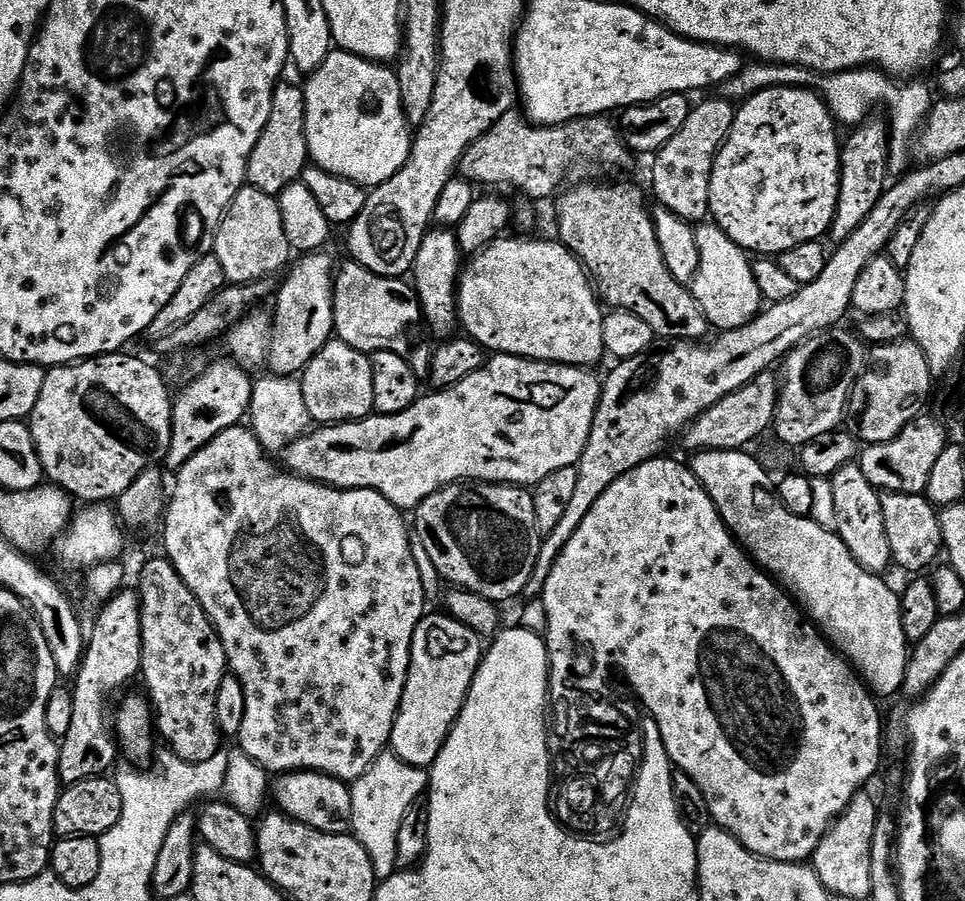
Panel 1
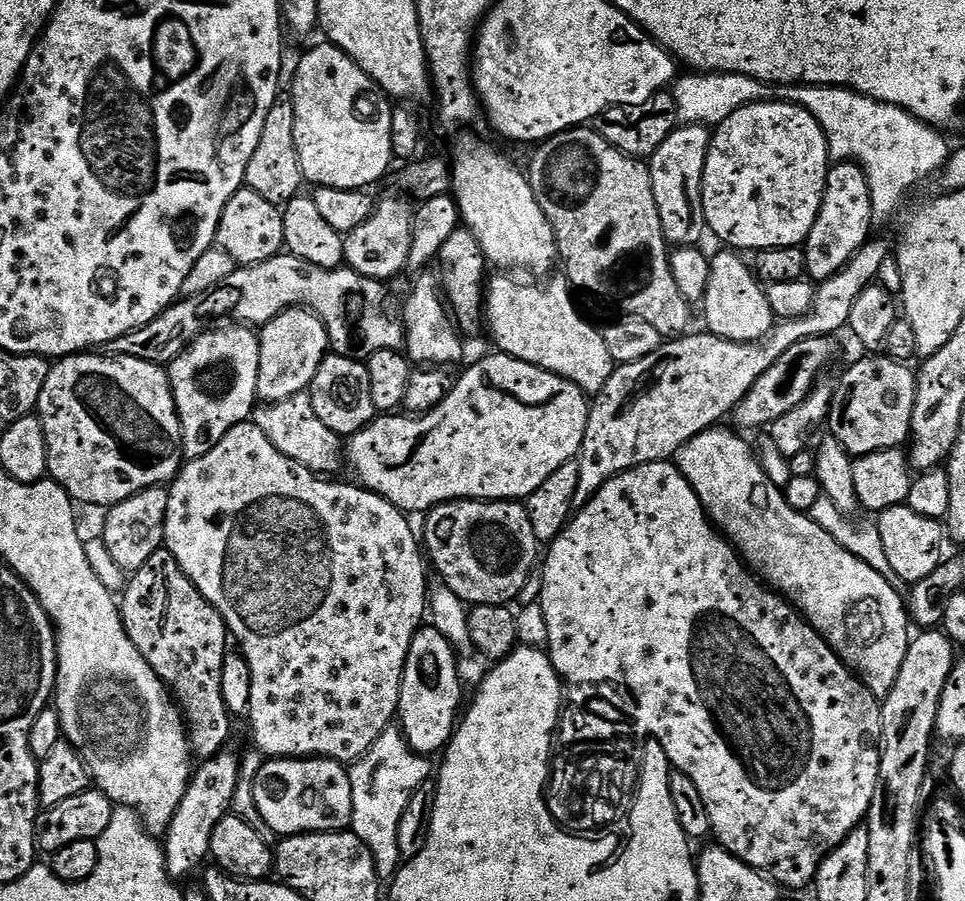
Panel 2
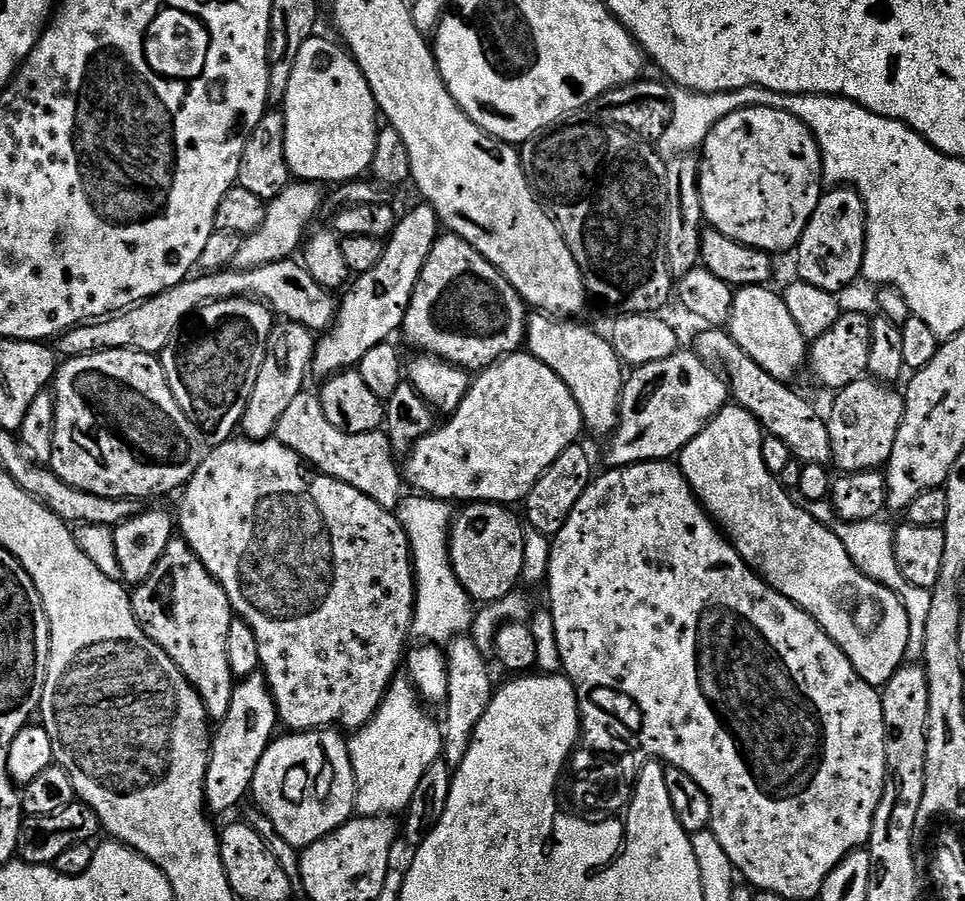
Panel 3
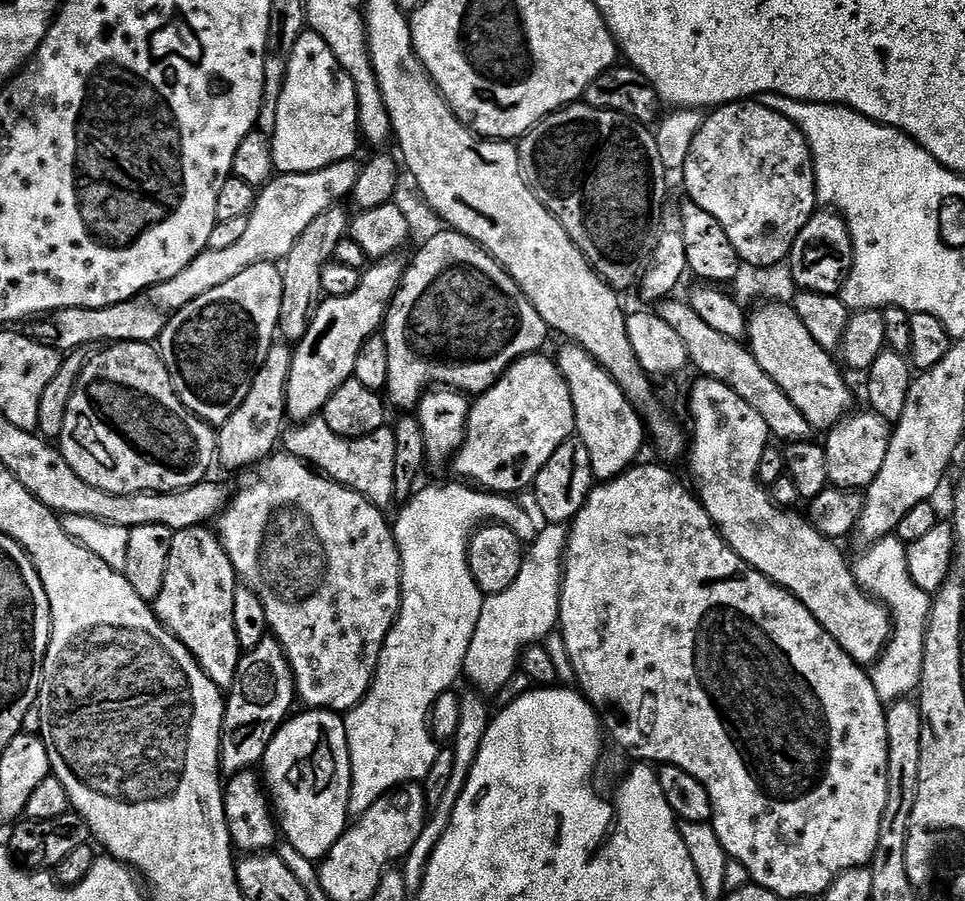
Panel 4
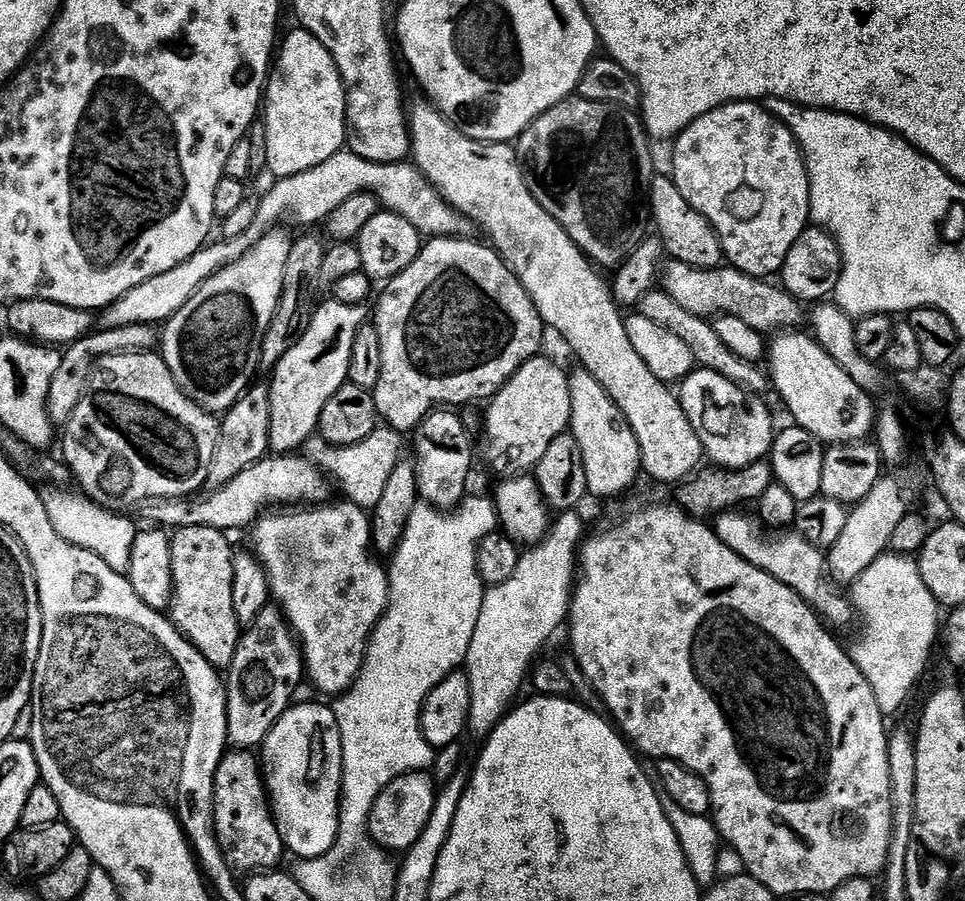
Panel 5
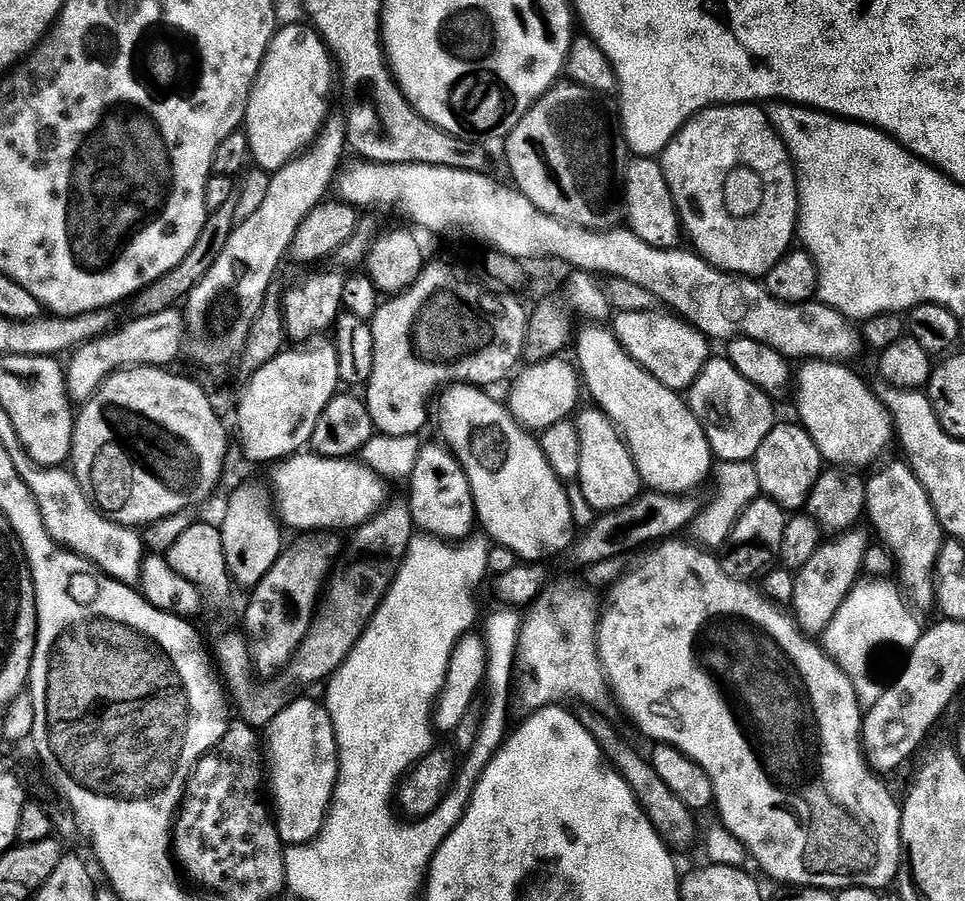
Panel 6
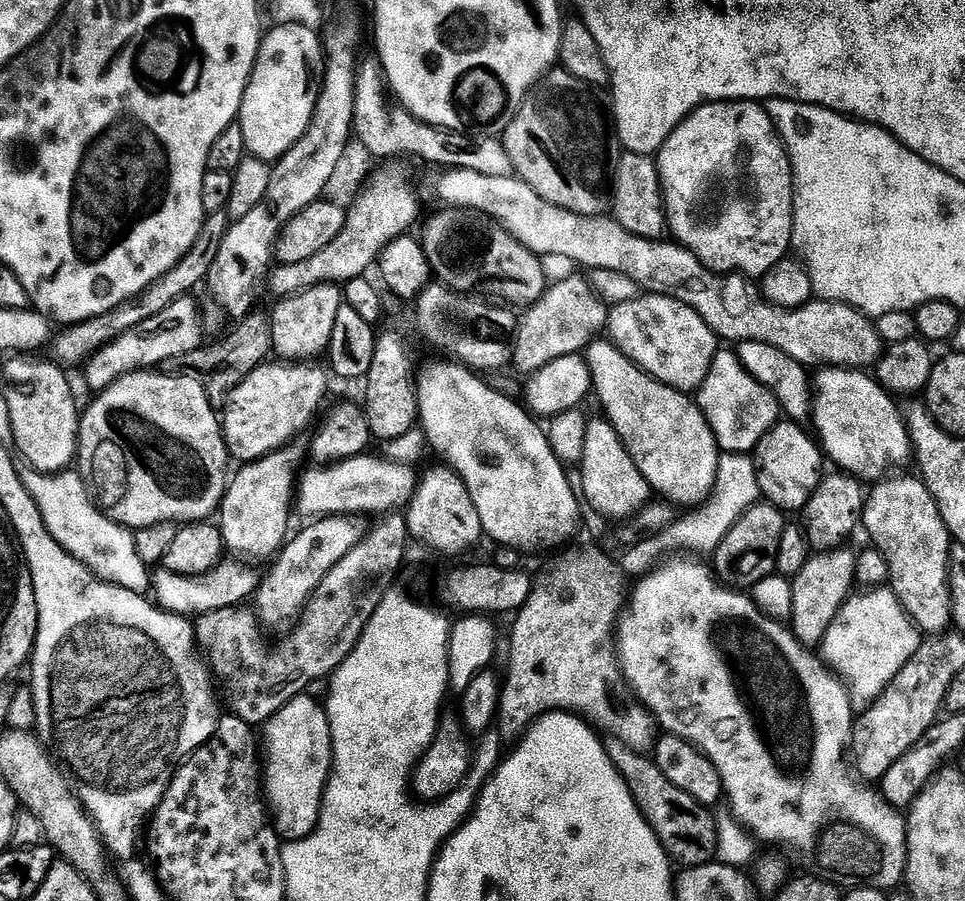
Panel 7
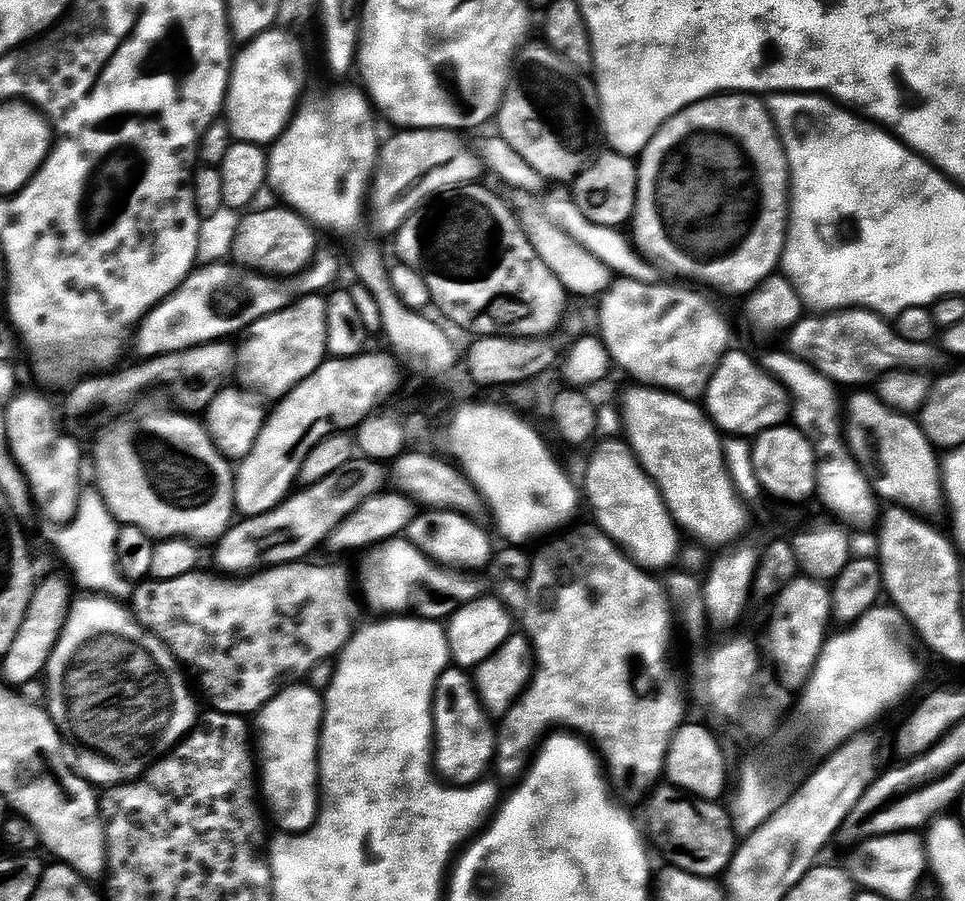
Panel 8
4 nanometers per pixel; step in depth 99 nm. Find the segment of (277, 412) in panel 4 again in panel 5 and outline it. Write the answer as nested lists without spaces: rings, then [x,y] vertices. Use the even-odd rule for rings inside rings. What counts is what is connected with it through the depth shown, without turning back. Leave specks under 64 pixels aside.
[[[249,387],[234,407],[223,413],[219,421],[220,437],[214,446],[214,458],[210,458],[210,474],[203,486],[205,493],[211,494],[222,490],[242,470],[254,466],[259,460],[269,455],[268,438],[270,432],[270,400],[267,387]]]

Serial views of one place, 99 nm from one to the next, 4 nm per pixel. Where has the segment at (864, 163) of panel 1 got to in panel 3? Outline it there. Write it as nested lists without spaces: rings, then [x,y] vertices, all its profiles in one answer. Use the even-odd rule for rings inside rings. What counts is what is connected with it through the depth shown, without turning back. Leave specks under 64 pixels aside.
[[[836,186],[821,195],[818,206],[796,243],[796,276],[818,290],[840,294],[861,275],[864,267],[864,200],[851,186]]]

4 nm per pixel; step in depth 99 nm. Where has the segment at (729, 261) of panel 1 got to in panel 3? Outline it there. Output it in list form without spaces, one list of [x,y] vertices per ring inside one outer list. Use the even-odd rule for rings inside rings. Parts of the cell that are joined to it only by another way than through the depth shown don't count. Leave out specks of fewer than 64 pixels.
[[[764,286],[739,289],[732,298],[732,313],[728,316],[726,331],[729,336],[732,336],[734,342],[738,342],[738,346],[746,355],[754,358],[758,366],[762,366],[762,370],[770,373],[775,380],[788,382],[800,367],[805,367],[810,348],[804,335],[798,330],[798,326],[794,326],[794,318],[790,318],[790,310],[786,310],[783,295],[776,293],[775,296],[774,293],[767,292],[768,290]]]

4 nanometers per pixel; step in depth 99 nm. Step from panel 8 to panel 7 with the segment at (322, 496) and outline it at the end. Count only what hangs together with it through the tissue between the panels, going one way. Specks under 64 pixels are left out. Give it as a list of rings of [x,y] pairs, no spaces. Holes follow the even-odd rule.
[[[228,558],[211,568],[204,576],[182,576],[174,574],[165,568],[157,569],[153,573],[152,592],[157,605],[171,615],[194,616],[223,608],[234,608],[245,603],[244,600],[253,595],[259,588],[262,579],[261,573],[256,573],[254,569],[247,568],[244,564],[239,564],[239,559]]]

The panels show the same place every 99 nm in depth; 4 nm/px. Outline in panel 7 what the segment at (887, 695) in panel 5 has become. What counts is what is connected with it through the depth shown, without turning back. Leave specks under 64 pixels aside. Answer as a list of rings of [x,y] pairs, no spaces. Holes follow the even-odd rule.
[[[885,586],[875,590],[865,591],[864,596],[853,595],[844,601],[840,613],[834,618],[830,630],[826,630],[822,645],[822,659],[829,669],[844,682],[853,705],[863,710],[878,699],[883,692],[888,691],[888,684],[914,658],[914,654],[922,643],[922,633],[913,624],[908,612],[900,605],[900,599]]]

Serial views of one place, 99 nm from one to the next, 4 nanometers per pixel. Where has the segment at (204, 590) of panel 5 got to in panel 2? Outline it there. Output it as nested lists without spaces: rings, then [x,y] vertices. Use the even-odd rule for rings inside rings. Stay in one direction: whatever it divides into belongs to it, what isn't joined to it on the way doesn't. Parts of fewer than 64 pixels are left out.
[[[167,550],[154,553],[144,566],[131,573],[119,610],[125,632],[178,701],[188,725],[188,742],[192,745],[193,757],[206,761],[225,751],[229,747],[228,739],[232,736],[234,724],[222,698],[222,666],[224,655],[230,650],[230,633],[225,617],[196,589],[195,582],[184,573],[174,554]]]

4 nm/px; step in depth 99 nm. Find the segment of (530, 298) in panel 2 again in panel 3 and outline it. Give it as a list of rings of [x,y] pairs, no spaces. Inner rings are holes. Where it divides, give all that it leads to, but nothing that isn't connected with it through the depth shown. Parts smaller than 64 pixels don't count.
[[[547,314],[533,315],[528,321],[526,348],[531,356],[550,366],[550,370],[566,382],[584,419],[584,428],[596,436],[608,438],[616,431],[616,423],[620,420],[620,390],[626,376],[620,373],[622,362],[616,357],[611,343],[576,323],[580,322],[569,322]]]

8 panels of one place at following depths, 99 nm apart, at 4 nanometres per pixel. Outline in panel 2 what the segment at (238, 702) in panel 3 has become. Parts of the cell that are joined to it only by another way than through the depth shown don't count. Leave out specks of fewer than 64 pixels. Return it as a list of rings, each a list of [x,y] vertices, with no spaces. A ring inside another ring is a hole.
[[[232,750],[211,756],[195,769],[192,779],[188,781],[186,794],[162,840],[164,868],[173,880],[183,882],[204,859],[209,859],[214,826],[218,826],[218,822],[222,822],[222,818],[233,811],[232,803],[239,788],[240,760]]]

